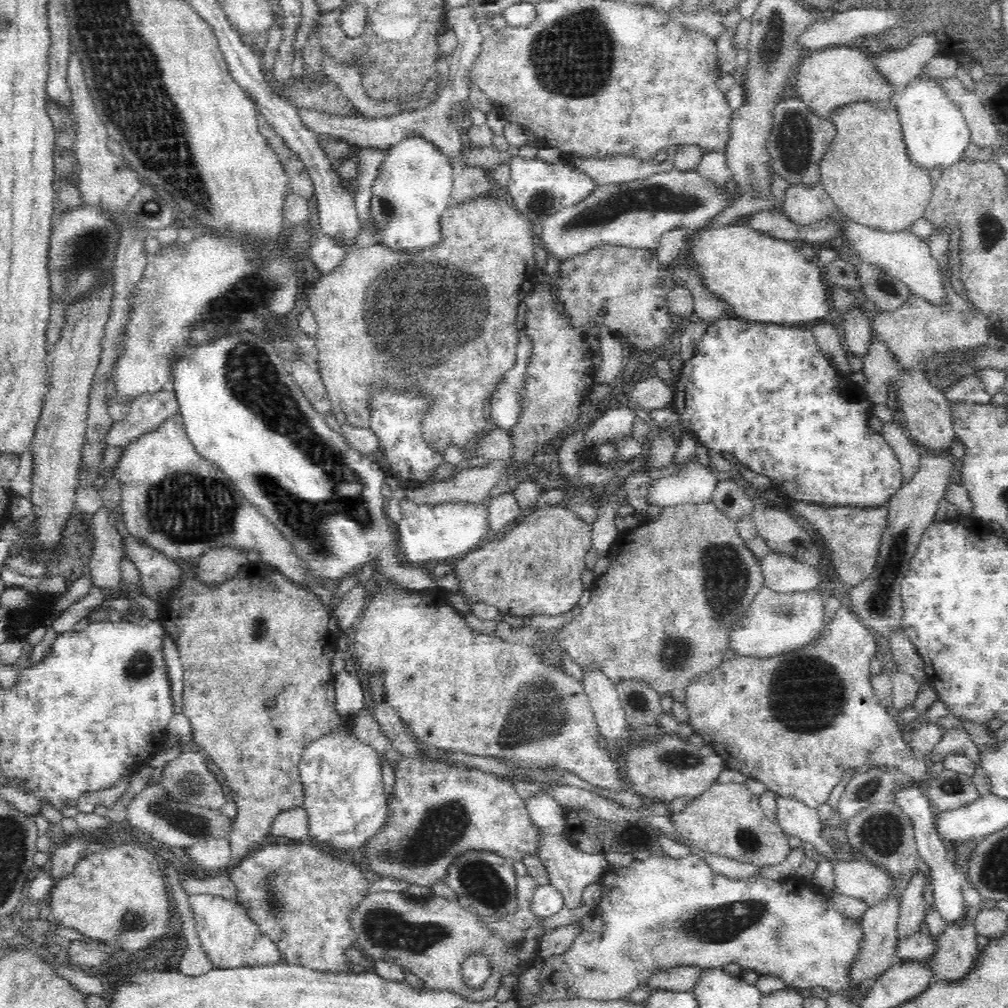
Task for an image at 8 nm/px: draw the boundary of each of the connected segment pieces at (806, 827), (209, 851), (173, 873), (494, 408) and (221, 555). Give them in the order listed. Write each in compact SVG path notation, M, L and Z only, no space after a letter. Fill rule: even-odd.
M776 795L775 805L779 813L776 822L784 829L784 833L810 842L820 854L836 860L837 851L827 839L823 838L816 809L806 806L795 798L780 795Z
M212 838L196 842L186 850L196 870L216 872L223 870L231 863L231 850L228 840Z
M165 852L163 854L167 861L168 880L171 884L170 892L172 892L172 898L174 898L173 904L180 914L182 932L186 939L186 948L182 954L182 962L178 966L178 971L184 976L196 978L196 976L202 976L202 974L210 972L210 970L214 969L214 965L210 962L210 959L203 952L203 948L199 944L197 932L195 932L193 925L193 913L190 910L189 904L187 904L187 896L189 894L180 885L178 872L175 867L172 867L174 865L170 864L167 854Z
M522 328L517 337L514 366L506 372L504 380L496 386L489 401L491 427L498 427L504 431L510 430L518 420L519 390L534 356L534 344L528 337L528 329Z
M212 549L196 567L194 581L208 586L218 586L235 578L247 562L247 555L234 549Z

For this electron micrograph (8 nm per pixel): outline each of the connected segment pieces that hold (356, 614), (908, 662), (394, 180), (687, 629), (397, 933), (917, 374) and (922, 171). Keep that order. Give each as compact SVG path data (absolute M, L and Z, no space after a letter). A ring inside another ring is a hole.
M357 585L346 592L337 608L332 610L337 627L341 632L351 630L354 622L360 618L366 606L366 594L370 594L369 589L366 586Z
M898 630L894 634L894 638L888 640L888 645L892 652L893 660L898 667L898 671L906 674L914 674L921 684L930 685L930 682L926 681L926 675L924 675L923 660L916 652L914 643L904 632Z
M412 136L402 140L387 150L385 158L379 167L378 176L372 181L372 196L370 196L367 218L369 225L365 232L372 238L374 244L385 246L396 254L420 254L424 250L434 249L442 244L444 235L440 220L445 210L452 204L451 192L453 186L453 168L449 158L444 156L435 146L429 142Z
M712 502L703 503L676 503L675 505L664 505L660 507L660 516L656 520L647 520L638 524L634 529L630 529L619 535L618 541L610 548L608 553L608 570L602 578L596 578L595 585L591 589L592 596L590 602L582 607L580 614L576 618L568 619L557 629L551 632L551 639L557 642L561 648L574 659L582 668L590 668L592 664L598 664L604 674L615 684L622 680L645 680L650 687L654 687L661 696L670 695L674 689L684 689L698 674L710 672L718 668L724 661L723 656L727 650L727 642L722 642L722 626L730 626L730 622L742 618L742 614L748 610L752 598L758 594L758 589L763 586L764 578L761 570L761 560L759 560L744 543L737 532L736 521L730 519Z
M527 874L517 877L517 885L520 908L516 914L500 920L479 916L465 903L448 902L436 895L415 901L400 891L381 890L367 894L347 914L349 930L353 933L352 946L358 948L364 954L364 958L368 958L375 965L376 962L391 962L401 966L403 972L412 972L424 982L425 988L453 992L468 1001L488 1001L488 997L497 990L504 976L518 977L524 972L528 962L536 956L538 944L544 936L544 919L533 916L530 910L531 896L538 886L537 882ZM474 954L481 954L489 962L489 975L481 987L466 984L462 974L464 960Z
M876 334L872 335L872 340L870 340L861 360L863 361L861 370L866 376L865 392L869 399L874 404L886 404L887 383L892 383L892 388L897 394L898 408L901 412L904 412L906 426L910 429L910 434L919 449L921 451L924 449L936 451L948 449L955 438L949 401L944 390L932 386L930 381L926 379L924 372L904 367L900 363L900 359L890 351L890 348Z
M894 101L852 102L836 107L831 115L829 120L836 127L836 134L822 155L819 171L822 186L840 214L855 223L886 232L904 230L922 218L933 196L932 178L926 167L910 159Z

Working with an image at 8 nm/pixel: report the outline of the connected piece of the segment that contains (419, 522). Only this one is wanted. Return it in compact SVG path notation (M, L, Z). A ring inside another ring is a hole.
M404 496L400 500L400 521L396 525L400 558L417 568L427 561L462 558L491 538L490 511L485 501L422 504Z

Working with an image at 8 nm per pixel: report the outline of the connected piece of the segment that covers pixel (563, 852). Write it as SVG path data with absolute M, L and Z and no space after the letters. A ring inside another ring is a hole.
M538 792L526 800L527 811L533 822L542 829L542 840L538 848L538 858L545 865L550 884L560 892L563 907L566 910L578 910L582 904L582 893L589 884L598 883L611 865L606 861L605 854L592 854L581 851L568 843L564 835L565 820L562 806L551 799L549 794Z

